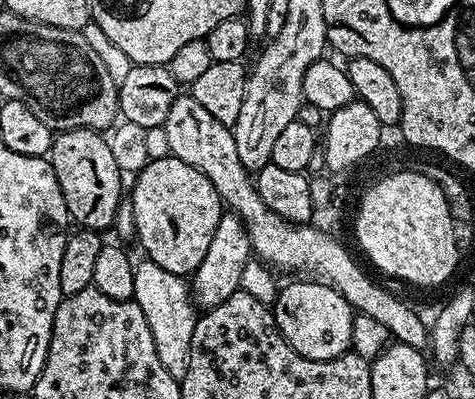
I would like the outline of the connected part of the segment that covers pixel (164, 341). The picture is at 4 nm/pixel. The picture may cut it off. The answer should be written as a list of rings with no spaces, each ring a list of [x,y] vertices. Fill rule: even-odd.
[[[142,258],[134,266],[133,301],[140,306],[140,310],[144,310],[144,318],[148,318],[148,330],[152,330],[152,342],[156,342],[160,366],[164,366],[174,380],[181,382],[188,370],[196,319],[191,285],[183,277],[164,270],[164,266],[156,266],[156,262]]]

